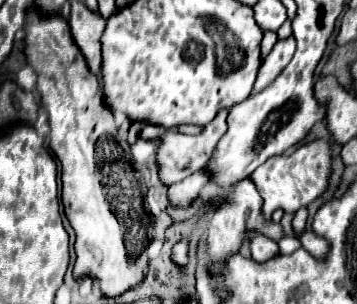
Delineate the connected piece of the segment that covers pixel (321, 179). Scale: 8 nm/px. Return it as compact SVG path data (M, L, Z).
M324 138L315 140L322 141L305 142L291 156L269 158L263 166L259 166L259 170L251 174L251 182L255 182L255 188L263 198L263 216L267 220L271 220L271 214L275 212L275 208L281 208L283 212L295 212L301 206L307 206L313 200L317 200L327 190L329 176L333 170L331 146Z

